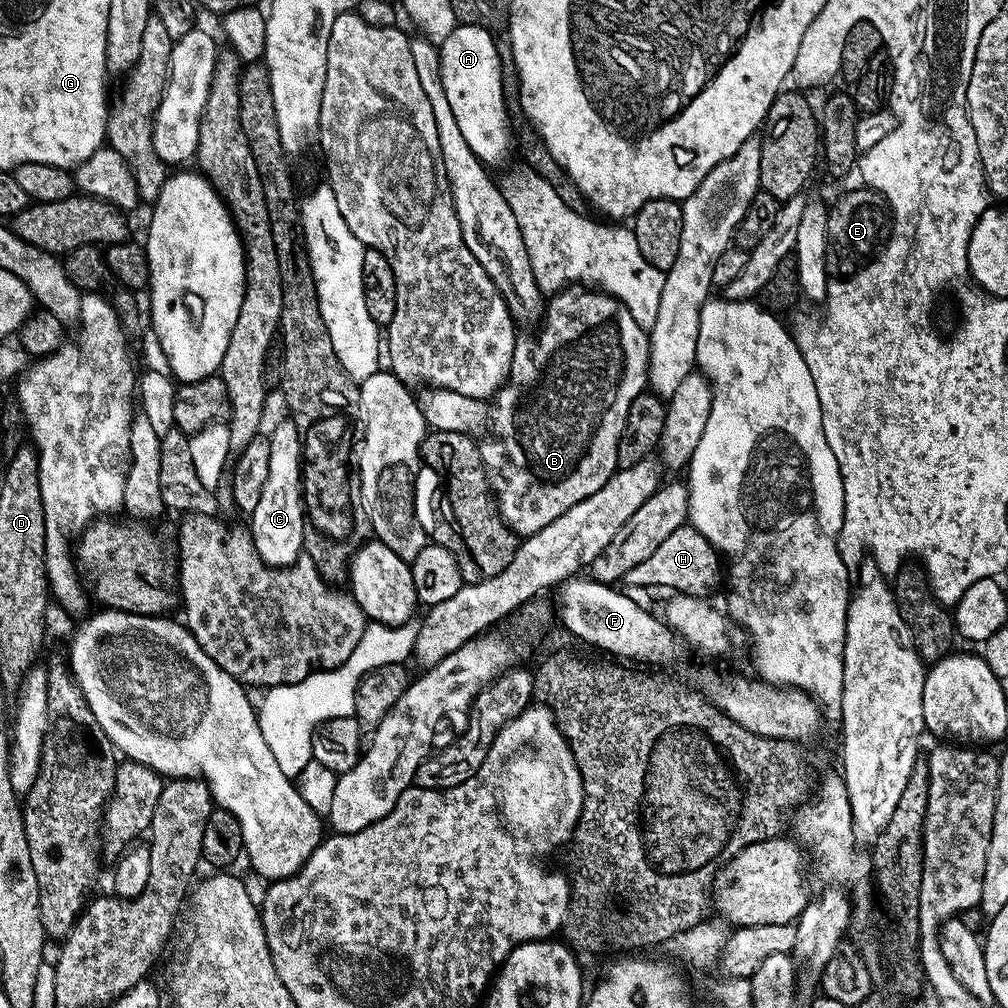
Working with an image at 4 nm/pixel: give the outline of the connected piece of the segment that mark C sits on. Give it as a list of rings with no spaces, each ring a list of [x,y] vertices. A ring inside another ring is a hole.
[[[285,422],[277,426],[268,436],[270,442],[270,474],[266,474],[266,486],[258,506],[250,514],[250,531],[258,554],[265,564],[274,568],[287,568],[302,554],[305,547],[304,529],[306,513],[302,499],[302,461],[300,459],[300,437],[296,425]]]

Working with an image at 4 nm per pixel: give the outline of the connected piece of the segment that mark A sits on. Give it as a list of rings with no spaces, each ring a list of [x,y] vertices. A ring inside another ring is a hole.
[[[457,23],[455,30],[438,49],[442,87],[467,145],[485,166],[493,166],[506,159],[508,143],[513,143],[514,136],[504,101],[498,50],[488,29],[480,24]]]

